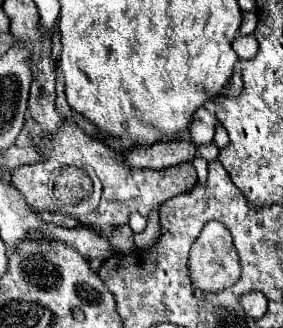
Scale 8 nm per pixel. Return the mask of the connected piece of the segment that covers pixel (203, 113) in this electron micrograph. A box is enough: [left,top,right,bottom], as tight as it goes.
[190,108,216,146]

